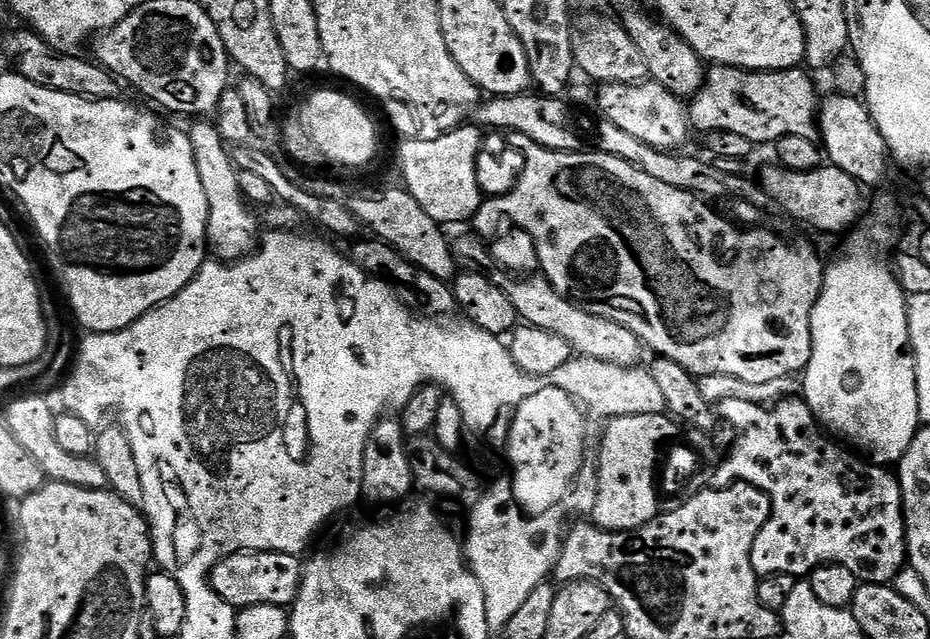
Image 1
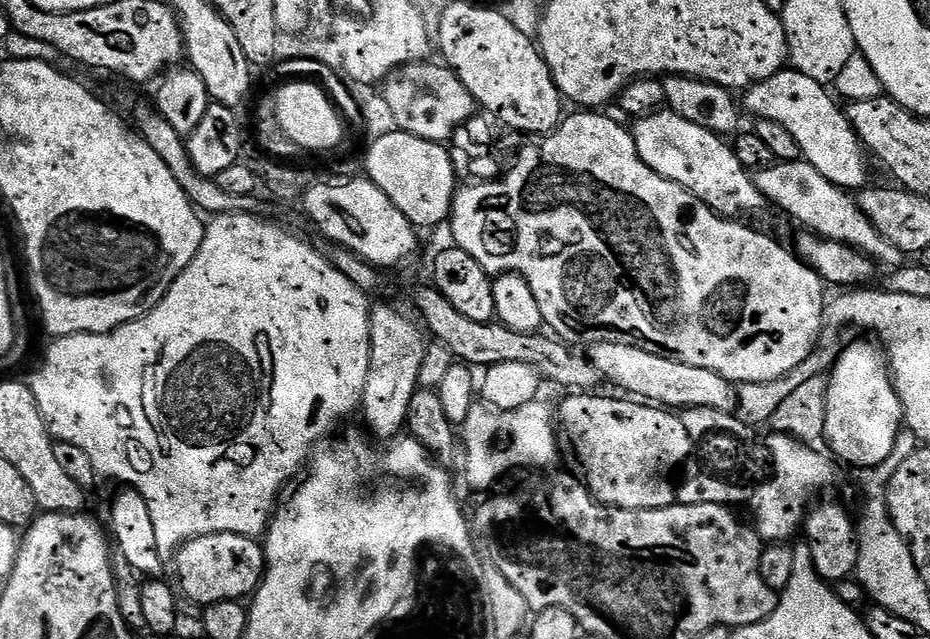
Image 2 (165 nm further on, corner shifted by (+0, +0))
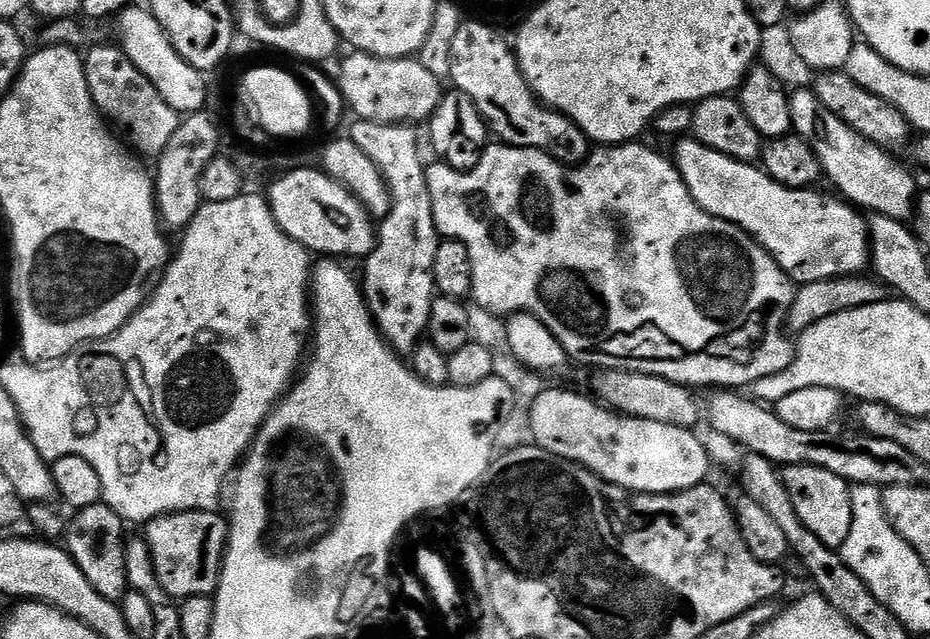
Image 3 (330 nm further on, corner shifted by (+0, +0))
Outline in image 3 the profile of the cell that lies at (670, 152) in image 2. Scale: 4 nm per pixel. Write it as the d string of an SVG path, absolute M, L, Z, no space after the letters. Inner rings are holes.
M684 138L677 144L680 145L676 148L674 163L698 206L705 208L712 216L736 224L753 240L757 240L797 285L822 282L826 278L854 276L869 267L868 223L851 203L835 195L824 196L820 200L816 190L782 186L774 182L774 178L767 176L763 168L756 164L743 164L726 154L718 154L718 150L710 150L710 146L698 142L695 138Z

